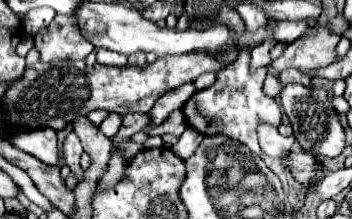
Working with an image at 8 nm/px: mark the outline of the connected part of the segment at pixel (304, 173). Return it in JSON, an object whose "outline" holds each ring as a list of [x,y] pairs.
{"outline":[[[299,150],[299,152],[291,152],[289,158],[283,162],[285,166],[291,168],[293,178],[301,184],[307,184],[313,178],[321,178],[323,176],[323,164],[319,164],[319,160],[315,160],[315,156]]]}

